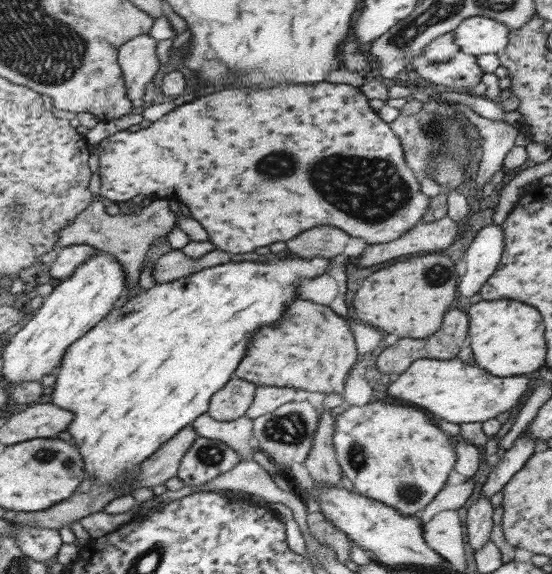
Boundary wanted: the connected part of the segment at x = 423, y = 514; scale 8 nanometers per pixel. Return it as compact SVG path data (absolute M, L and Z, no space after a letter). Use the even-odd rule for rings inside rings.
M456 479L451 483L444 483L431 502L426 504L425 510L417 512L418 520L425 523L442 510L459 510L471 494L473 486L475 486L473 479Z

